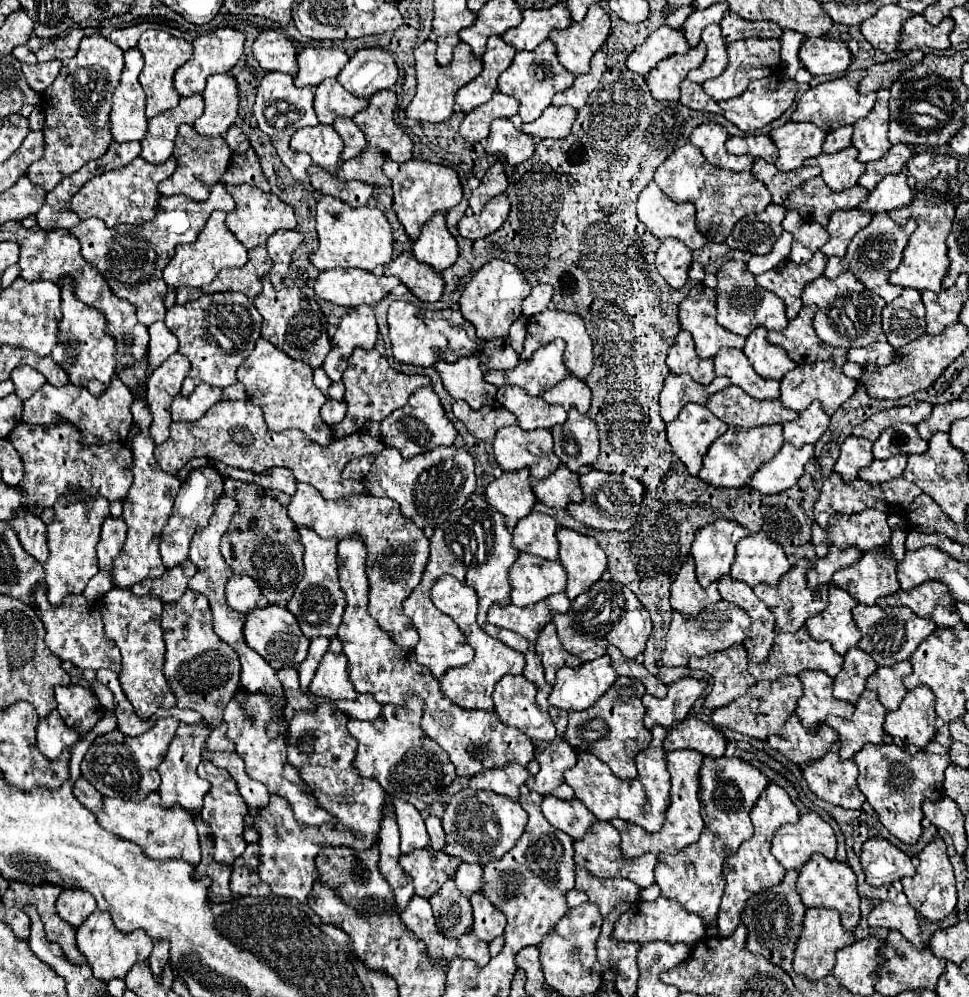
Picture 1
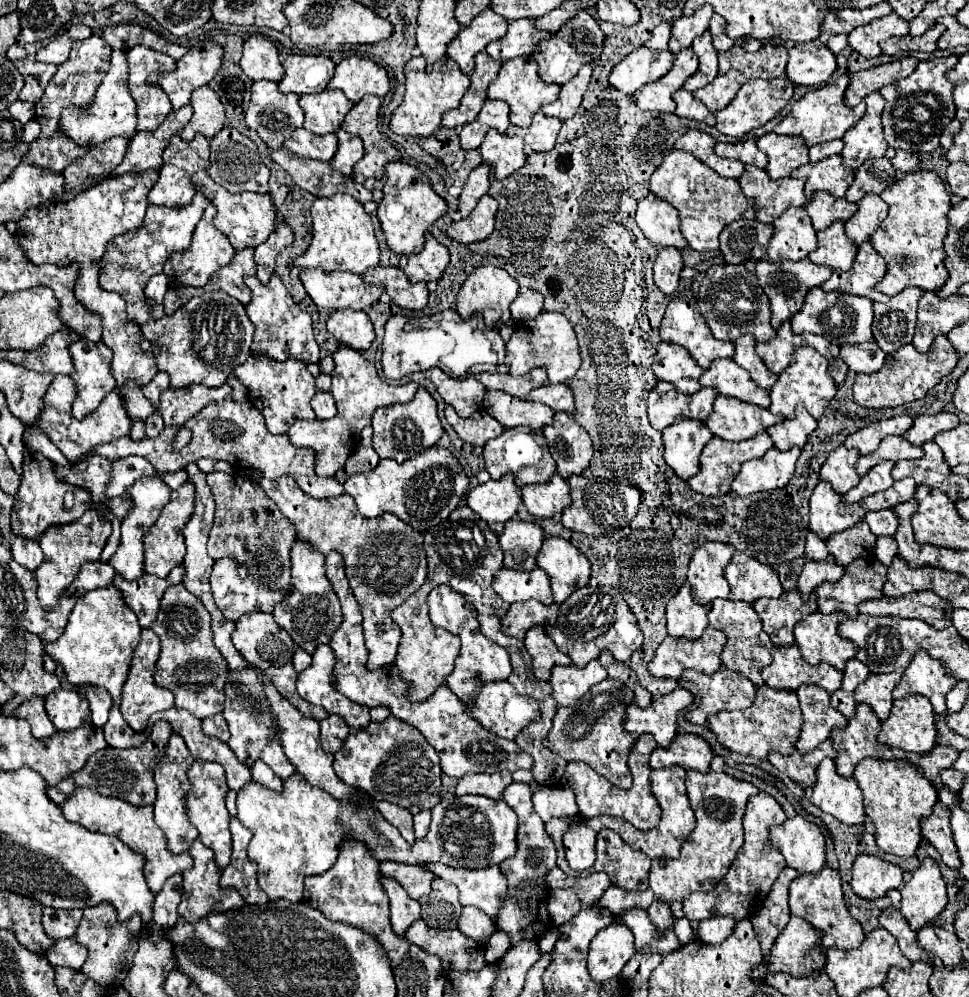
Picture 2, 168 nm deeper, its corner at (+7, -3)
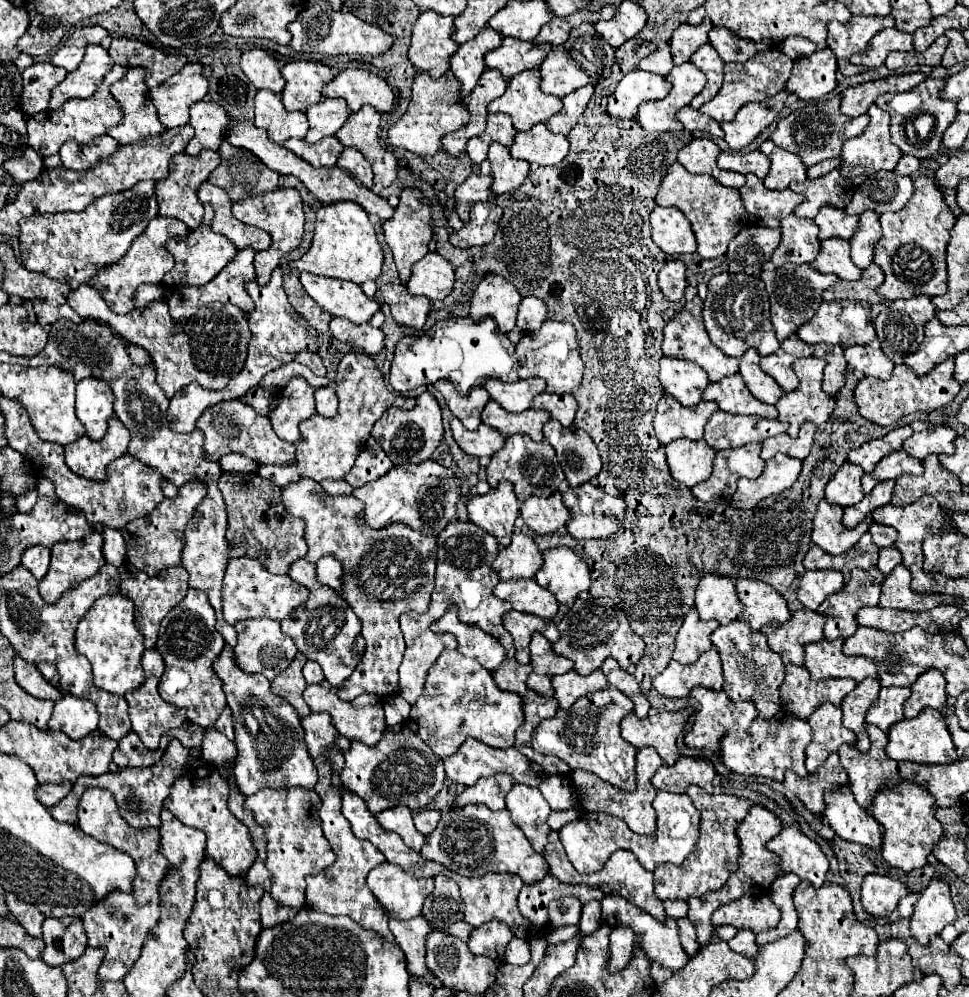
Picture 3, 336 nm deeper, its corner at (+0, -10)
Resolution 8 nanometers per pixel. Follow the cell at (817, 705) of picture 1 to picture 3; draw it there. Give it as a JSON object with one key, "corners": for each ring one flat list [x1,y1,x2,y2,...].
{"corners":[[823,703,807,723,813,729,813,741,805,747,805,765,809,773,815,773,831,753,837,753,841,745,855,745,857,737,853,731,845,729,841,723,841,709]]}

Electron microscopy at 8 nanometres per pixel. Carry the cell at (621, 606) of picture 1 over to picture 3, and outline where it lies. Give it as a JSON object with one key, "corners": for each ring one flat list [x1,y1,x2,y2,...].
{"corners":[[577,599,557,627,561,637,553,645,553,651,571,659,575,663,573,669,579,675,589,675,591,671,599,669,607,657,613,657,621,669,629,669,641,659,645,649,643,639,629,627,627,615,619,607,615,607,611,599]]}

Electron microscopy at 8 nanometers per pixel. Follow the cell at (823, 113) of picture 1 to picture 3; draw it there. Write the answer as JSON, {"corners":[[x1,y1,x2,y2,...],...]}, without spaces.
{"corners":[[835,95,833,99,815,101,815,103,809,103,807,107,803,107,803,109,793,111,791,115,787,115,785,119,781,119,777,123,777,129,771,135,771,141,775,145,799,155,805,167,811,167,811,165,815,165,815,163,819,163,823,159,839,157,843,143,847,139,859,137,865,131,865,127,869,125,867,115,861,115,861,117,855,117,855,119,845,117,839,111,839,103,841,103,841,95]]}

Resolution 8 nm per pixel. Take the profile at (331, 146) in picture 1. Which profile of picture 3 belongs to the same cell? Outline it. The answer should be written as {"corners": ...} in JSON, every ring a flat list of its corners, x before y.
{"corners":[[325,137,315,145,303,139,287,139,283,147,287,147,289,151,293,151,297,157,301,157,313,167,333,167,339,155,343,153,343,145,337,141,337,137]]}

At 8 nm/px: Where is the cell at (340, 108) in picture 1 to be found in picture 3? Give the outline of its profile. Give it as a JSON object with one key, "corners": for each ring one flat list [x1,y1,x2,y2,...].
{"corners":[[321,99,305,111,309,119,309,131,305,135,307,143,317,143,323,137,335,135,335,131,347,121,349,109,345,99]]}

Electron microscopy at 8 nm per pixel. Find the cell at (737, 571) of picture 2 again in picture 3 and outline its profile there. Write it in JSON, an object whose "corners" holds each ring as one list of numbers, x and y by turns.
{"corners":[[739,579,735,583,739,601,745,605,743,619,751,629,761,629,763,625,783,625,791,613,785,599,763,581]]}

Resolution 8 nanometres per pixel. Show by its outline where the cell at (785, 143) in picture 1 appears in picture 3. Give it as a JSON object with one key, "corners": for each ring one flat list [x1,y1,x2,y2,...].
{"corners":[[765,141,759,147,759,151,765,153,771,159,771,169,769,169,767,177,763,179,763,185,767,189,783,191,783,189,789,187,791,181,807,179,807,169,797,155,777,147,773,141]]}

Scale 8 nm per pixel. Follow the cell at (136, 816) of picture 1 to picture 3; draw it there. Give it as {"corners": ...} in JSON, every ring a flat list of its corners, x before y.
{"corners":[[87,789,79,801,79,829,85,835,91,835,99,843,111,845,135,861,137,875,133,879,131,893,117,893,111,891,107,899,95,903,87,911,87,915,81,917,83,927,89,937,89,947,107,947,107,957,99,969,99,979,105,981,123,981,127,971,135,965,139,959,139,951,143,947,143,941,147,937,147,931,155,927,159,919,159,883,163,875,169,869,169,861,159,853,159,829,133,829,127,825,127,821,119,815,117,803,113,795,105,789]]}

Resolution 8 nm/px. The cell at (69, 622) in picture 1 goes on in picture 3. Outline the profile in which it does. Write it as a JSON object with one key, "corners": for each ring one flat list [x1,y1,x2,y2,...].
{"corners":[[107,595,95,601,91,611,81,619,77,627,77,639,75,639,77,651,83,653,91,665,95,675,95,685,99,689,105,689,115,695,125,695,131,689,137,689,143,679,143,635,135,627,133,619,133,603,123,595]]}

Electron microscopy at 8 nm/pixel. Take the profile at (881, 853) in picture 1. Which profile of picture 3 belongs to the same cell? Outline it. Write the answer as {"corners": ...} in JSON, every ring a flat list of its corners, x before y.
{"corners":[[867,875,861,889,863,909,877,917,887,917,895,911,901,897,905,897,907,885,885,875]]}

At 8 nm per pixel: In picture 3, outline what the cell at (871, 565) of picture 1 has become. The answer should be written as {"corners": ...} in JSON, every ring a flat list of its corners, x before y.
{"corners":[[871,567,867,571,853,569,851,579,843,585,839,593,829,595,821,605,819,613,827,617,823,627,825,639,847,639,855,629,855,613,861,607,875,607,879,603,879,591,885,575]]}

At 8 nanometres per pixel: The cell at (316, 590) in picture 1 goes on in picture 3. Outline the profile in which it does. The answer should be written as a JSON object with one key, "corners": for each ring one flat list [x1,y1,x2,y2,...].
{"corners":[[305,559,291,563,289,577,309,589,309,599,305,605,297,607,295,611,291,611,289,617,285,617,281,621,281,629,285,635,289,635,295,641,297,649,303,655,307,655,307,659,317,661,321,665,325,679,335,689,339,689,343,685,343,681,347,681,349,675,355,671,357,663,361,661,359,655,353,655,353,643,355,643,357,635,361,633,361,621,353,613,353,609,339,597,337,591,317,583,315,569,317,567]]}

